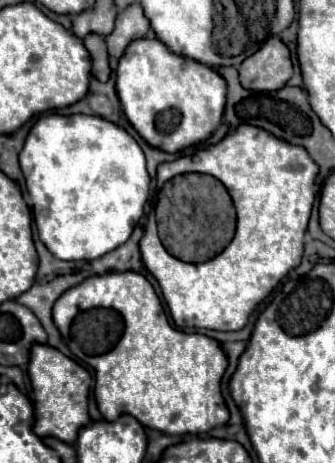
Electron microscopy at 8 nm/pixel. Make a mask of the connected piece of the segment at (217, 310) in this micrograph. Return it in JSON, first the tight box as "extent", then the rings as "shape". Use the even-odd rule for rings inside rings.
{"extent":[141,126,319,330],"shape":[[[237,126],[237,130],[231,130],[223,140],[219,140],[213,146],[207,146],[205,150],[197,150],[193,156],[181,156],[173,162],[163,162],[157,168],[157,182],[165,184],[169,178],[177,174],[185,174],[185,172],[211,174],[225,184],[231,198],[235,196],[233,198],[237,220],[235,236],[231,244],[219,256],[201,264],[189,264],[171,256],[163,248],[157,236],[157,228],[149,226],[145,230],[145,236],[141,238],[143,262],[147,270],[157,278],[163,298],[177,326],[211,328],[211,330],[241,330],[247,324],[253,308],[279,284],[279,280],[289,270],[301,264],[303,236],[307,231],[307,222],[309,222],[311,208],[313,208],[318,190],[315,185],[315,176],[319,172],[317,164],[313,162],[313,158],[309,158],[303,146],[293,146],[285,140],[273,138],[273,134],[257,126]]]}

